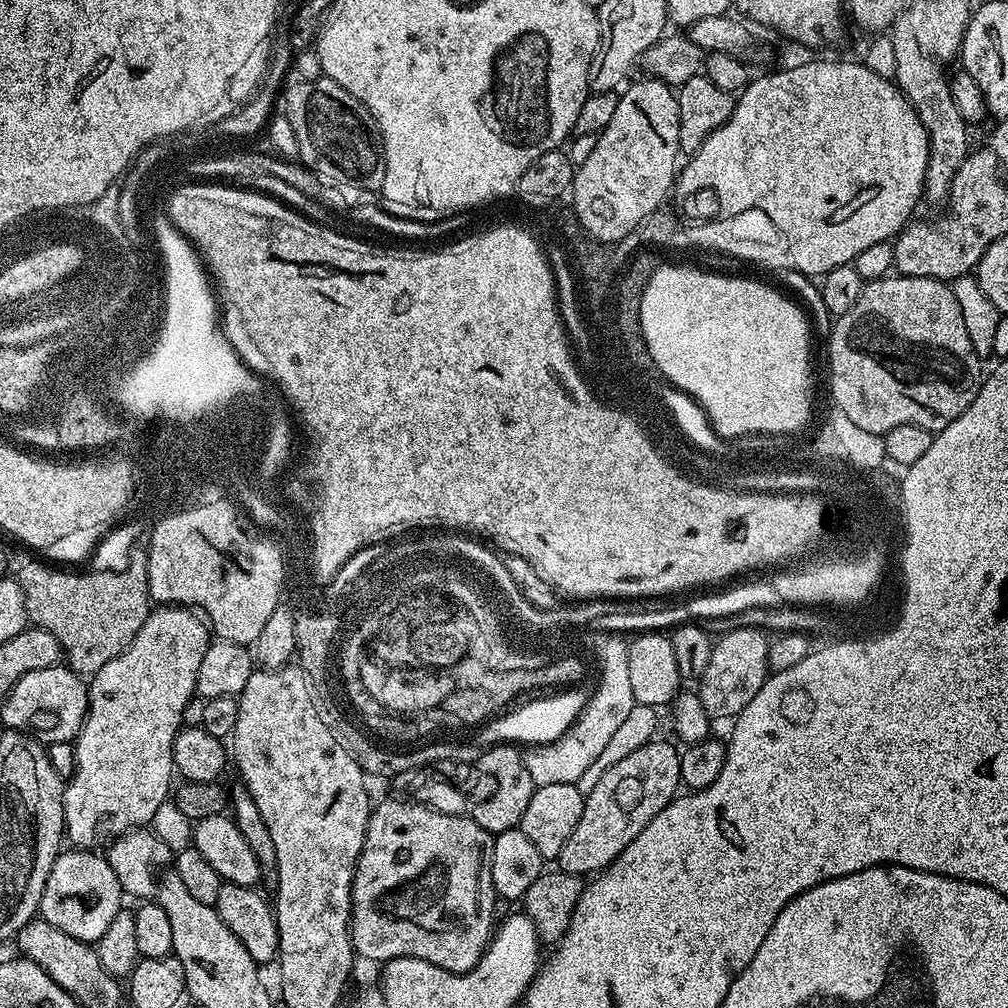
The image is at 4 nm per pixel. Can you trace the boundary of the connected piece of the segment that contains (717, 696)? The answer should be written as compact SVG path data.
M743 628L725 632L713 643L710 662L698 681L698 695L709 717L724 720L727 716L739 716L742 710L746 710L750 698L762 690L770 675L768 642L769 637L760 629Z

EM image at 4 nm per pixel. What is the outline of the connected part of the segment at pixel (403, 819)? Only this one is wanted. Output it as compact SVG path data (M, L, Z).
M400 798L404 800L384 800L380 805L371 809L368 817L368 829L364 835L364 845L360 851L360 857L356 859L356 873L352 879L352 947L357 957L365 956L368 960L379 960L385 962L394 958L402 958L409 956L410 958L420 958L425 962L432 962L436 966L442 967L444 970L463 973L470 971L476 966L477 962L482 959L485 949L488 947L490 937L494 932L494 921L492 922L492 915L496 912L496 904L498 905L498 897L494 890L494 882L490 878L490 858L492 857L492 841L494 836L488 833L476 822L471 815L465 814L463 816L456 816L454 814L442 814L438 810L428 807L427 804L419 803L411 798Z

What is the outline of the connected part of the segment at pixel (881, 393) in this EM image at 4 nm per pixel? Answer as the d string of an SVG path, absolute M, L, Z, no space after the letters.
M889 274L881 280L867 281L858 302L846 314L835 317L828 338L832 404L855 426L872 435L883 437L894 426L907 424L922 426L933 434L940 432L974 402L982 383L982 357L970 346L962 309L943 280Z

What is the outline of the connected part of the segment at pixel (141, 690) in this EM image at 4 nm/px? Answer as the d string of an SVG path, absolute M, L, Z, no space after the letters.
M156 606L127 650L91 673L88 713L74 741L75 771L64 785L64 830L67 843L72 843L69 845L96 850L111 844L117 836L151 825L158 806L169 799L174 788L172 743L183 725L183 710L196 696L198 666L202 666L209 643L209 625L193 609Z

